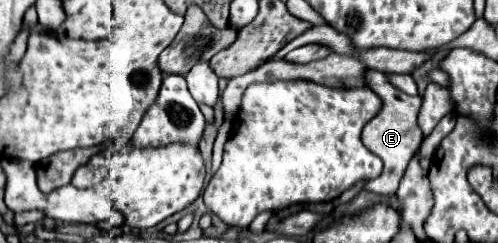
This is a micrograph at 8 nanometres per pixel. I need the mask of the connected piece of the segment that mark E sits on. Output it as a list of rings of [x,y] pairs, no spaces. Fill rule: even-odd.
[[[366,69],[364,71],[364,79],[368,83],[368,87],[378,93],[384,101],[384,107],[382,111],[370,119],[362,131],[362,141],[364,145],[376,153],[380,159],[384,159],[384,171],[380,177],[368,181],[364,185],[364,191],[370,191],[370,193],[378,193],[378,195],[394,195],[398,185],[400,185],[400,179],[404,177],[404,171],[408,167],[408,163],[412,161],[412,157],[416,155],[420,143],[422,143],[422,129],[418,127],[418,111],[420,111],[420,105],[422,105],[422,97],[420,95],[406,95],[398,89],[394,89],[380,71],[372,71],[372,69]]]

